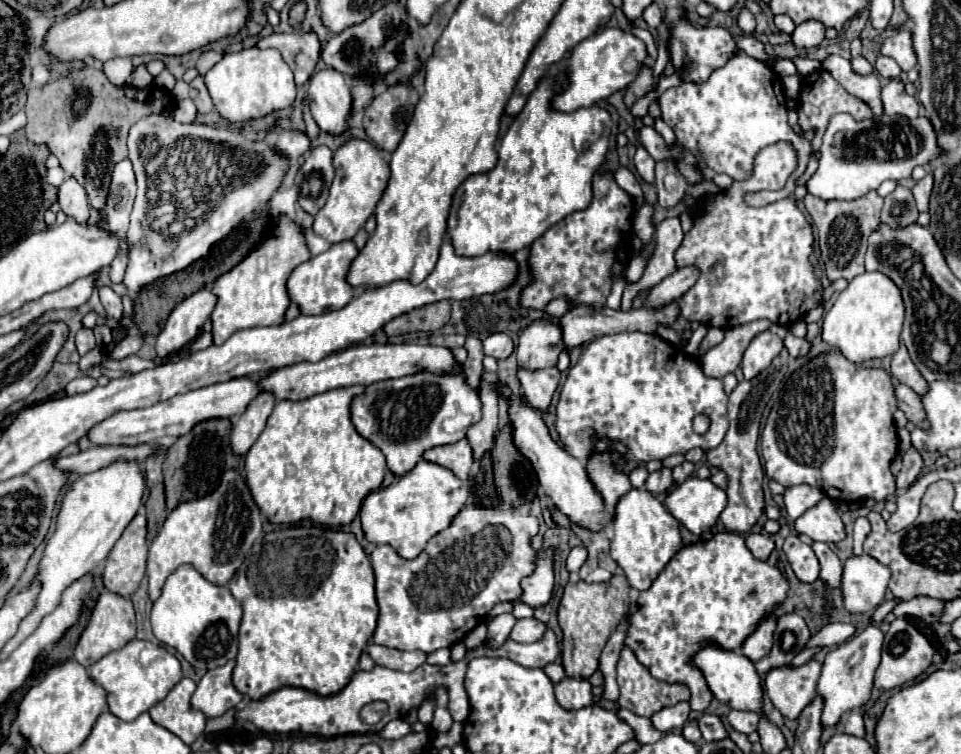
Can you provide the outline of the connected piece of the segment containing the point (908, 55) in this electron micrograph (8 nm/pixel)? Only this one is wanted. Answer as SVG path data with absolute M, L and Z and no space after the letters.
M901 29L897 35L887 37L881 45L881 53L887 57L893 57L903 71L909 71L917 65L917 53L913 49L913 37L911 37L911 31L907 31L907 29Z

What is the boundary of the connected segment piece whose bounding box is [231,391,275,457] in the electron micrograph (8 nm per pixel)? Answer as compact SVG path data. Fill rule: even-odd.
M267 391L259 393L251 401L247 411L233 425L233 433L231 433L233 455L241 455L241 457L247 455L247 451L253 447L253 443L257 441L257 437L265 429L265 421L271 415L273 407L275 407L275 399Z

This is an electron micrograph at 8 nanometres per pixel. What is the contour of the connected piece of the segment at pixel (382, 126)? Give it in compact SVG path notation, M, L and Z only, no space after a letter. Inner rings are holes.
M399 83L383 89L365 109L363 127L367 137L381 151L393 153L407 129L407 121L413 117L417 101L419 95L411 85Z

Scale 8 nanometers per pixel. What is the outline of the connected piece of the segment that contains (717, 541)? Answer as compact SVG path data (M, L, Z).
M731 531L717 533L709 541L697 541L675 553L655 583L647 591L639 593L639 611L631 615L631 627L627 631L625 645L635 651L637 659L651 671L653 677L667 683L687 685L691 689L691 709L705 711L713 699L713 693L709 691L701 671L689 665L689 657L699 649L699 645L707 641L713 641L723 649L739 649L743 639L757 627L757 623L785 599L787 589L789 583L781 571L767 565L765 561L755 559L747 549L743 535Z

